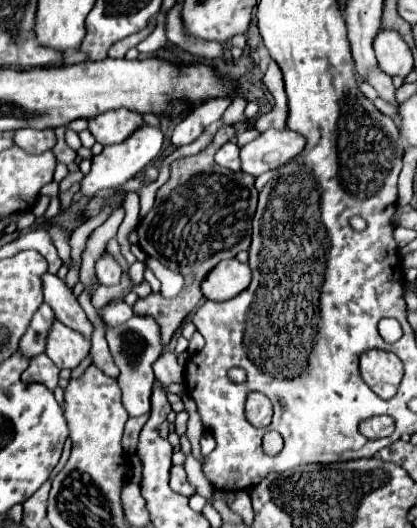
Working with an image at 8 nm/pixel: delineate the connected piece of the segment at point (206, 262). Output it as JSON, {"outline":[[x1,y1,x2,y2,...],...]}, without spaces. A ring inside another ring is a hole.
{"outline":[[225,125,219,129,219,133,215,135,213,143,203,149,197,155,191,157,179,157,171,163,171,177,169,181,159,187,157,197,155,197,155,205,153,209,139,221,137,225,137,235,139,235,139,245,141,249,147,253,147,257,159,259,163,265,167,265,173,271,181,271,183,275,193,273,195,281,189,289,183,289,183,293,179,293,173,299,163,299,161,295,149,295,147,299,141,299,133,305,133,313,135,315,145,315,145,317,153,317,159,323,161,329,161,339,163,345,169,343,169,339,173,337,173,333,177,331,177,327,181,325,181,321,197,307,201,295,201,281,207,277,207,273,223,259,233,259,239,251,249,249,251,245,251,219,255,215,255,207,257,207,257,189,255,189,255,177,251,175,237,175,229,169,223,169,215,163,215,153,221,145,225,145,227,141,231,141,235,137,235,127,233,125]]}

